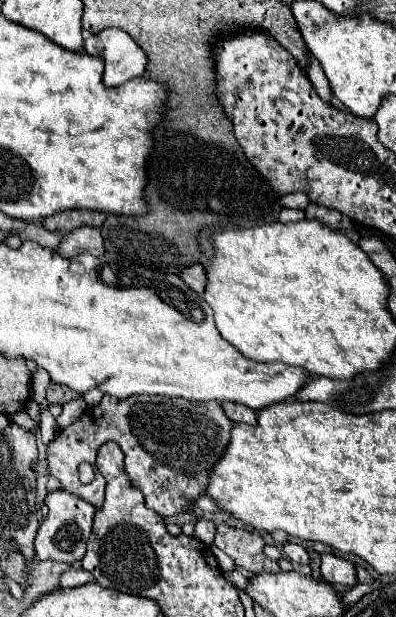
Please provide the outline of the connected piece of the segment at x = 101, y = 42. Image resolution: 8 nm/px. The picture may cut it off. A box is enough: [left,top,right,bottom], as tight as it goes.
[85,29,147,89]

